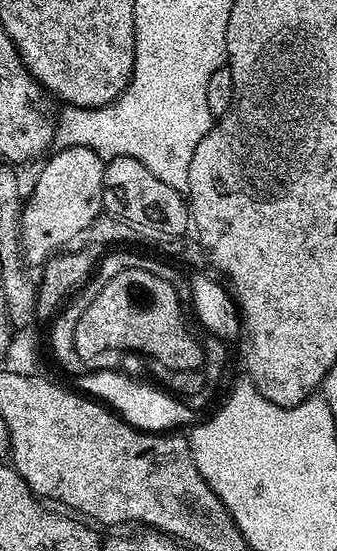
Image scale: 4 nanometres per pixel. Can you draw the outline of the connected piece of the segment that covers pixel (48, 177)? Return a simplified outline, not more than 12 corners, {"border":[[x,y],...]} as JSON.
{"border":[[62,147],[24,200],[21,250],[44,264],[102,214],[106,160]]}

